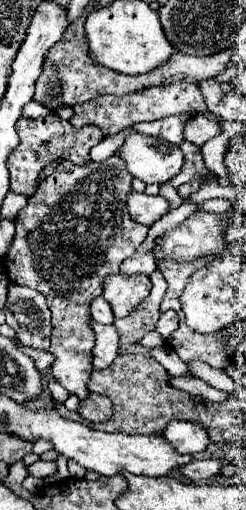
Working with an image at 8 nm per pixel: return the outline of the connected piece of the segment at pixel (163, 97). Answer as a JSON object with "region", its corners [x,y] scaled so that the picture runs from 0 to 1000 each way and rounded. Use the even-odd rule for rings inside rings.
{"region":[[[724,161],[724,165],[659,165],[659,169],[610,169],[577,173],[577,180],[537,180],[512,188],[398,188],[350,204],[317,204],[293,212],[301,227],[285,231],[285,243],[301,251],[350,247],[350,243],[390,243],[423,267],[480,263],[488,255],[553,243],[553,239],[593,239],[593,235],[650,235],[675,227],[707,227],[732,220],[780,220],[780,224],[821,224],[837,220],[837,204],[813,180],[805,165],[764,165],[764,161]]]}

